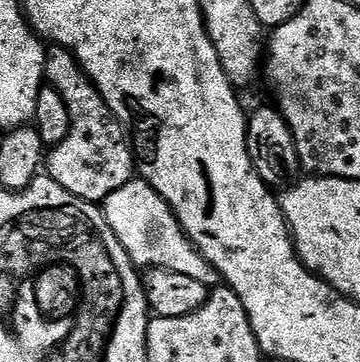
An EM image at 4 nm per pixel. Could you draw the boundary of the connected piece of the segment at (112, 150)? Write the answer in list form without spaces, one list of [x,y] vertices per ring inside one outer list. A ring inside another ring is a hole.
[[[54,45],[47,47],[45,79],[64,98],[71,118],[68,136],[52,146],[46,156],[46,174],[57,181],[61,189],[90,203],[102,204],[103,200],[117,193],[117,189],[131,182],[137,171],[137,160],[125,134],[124,124],[111,114],[107,102],[67,48]]]

